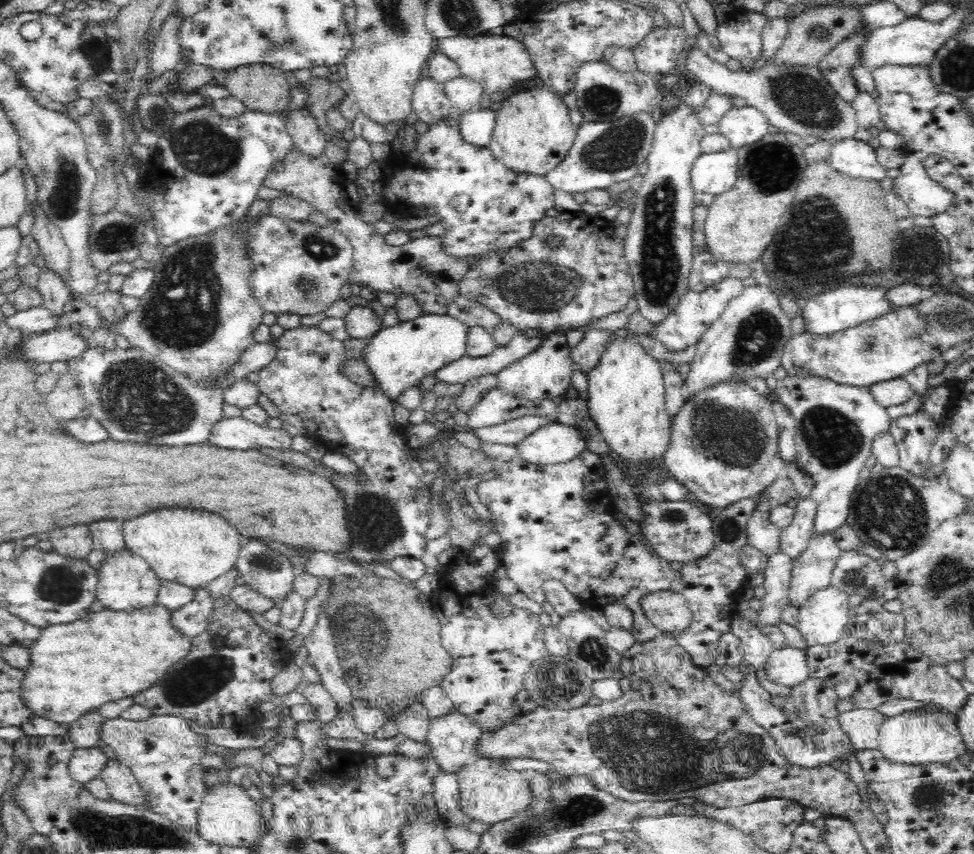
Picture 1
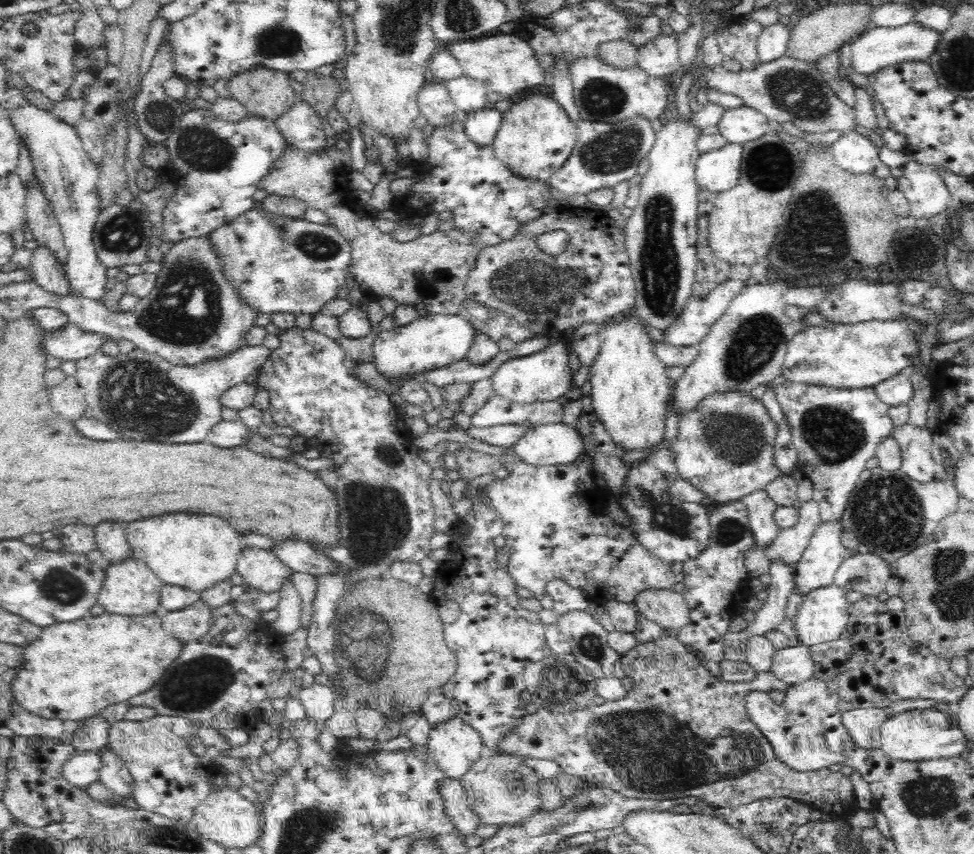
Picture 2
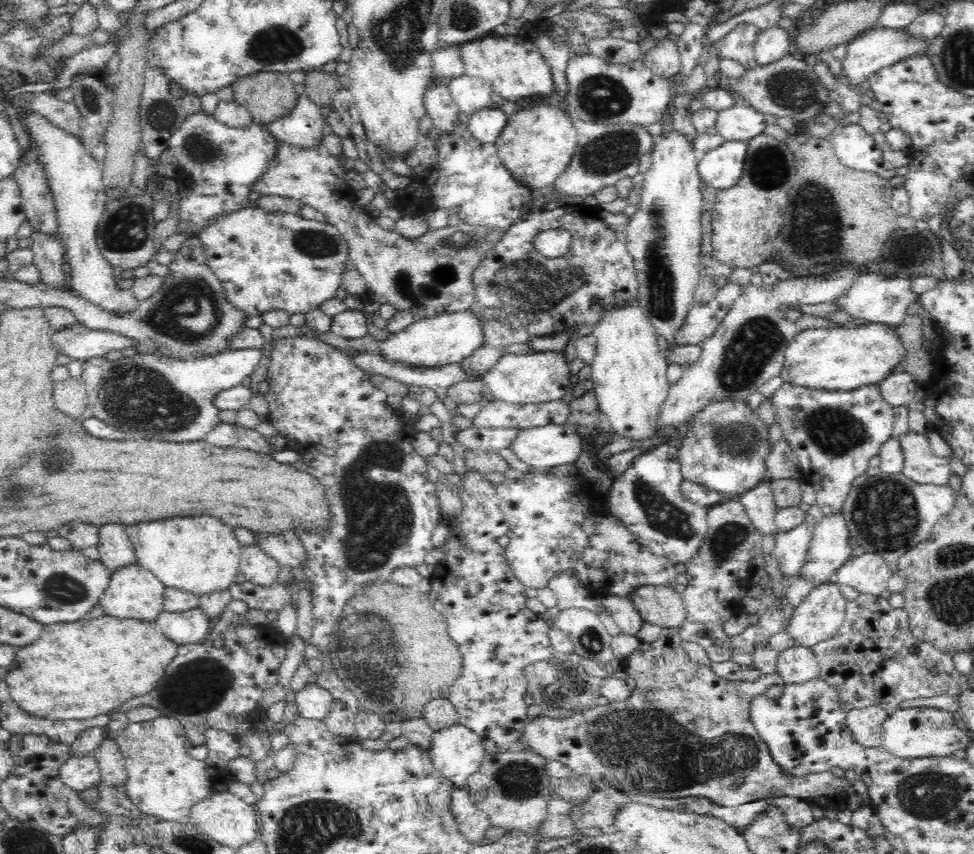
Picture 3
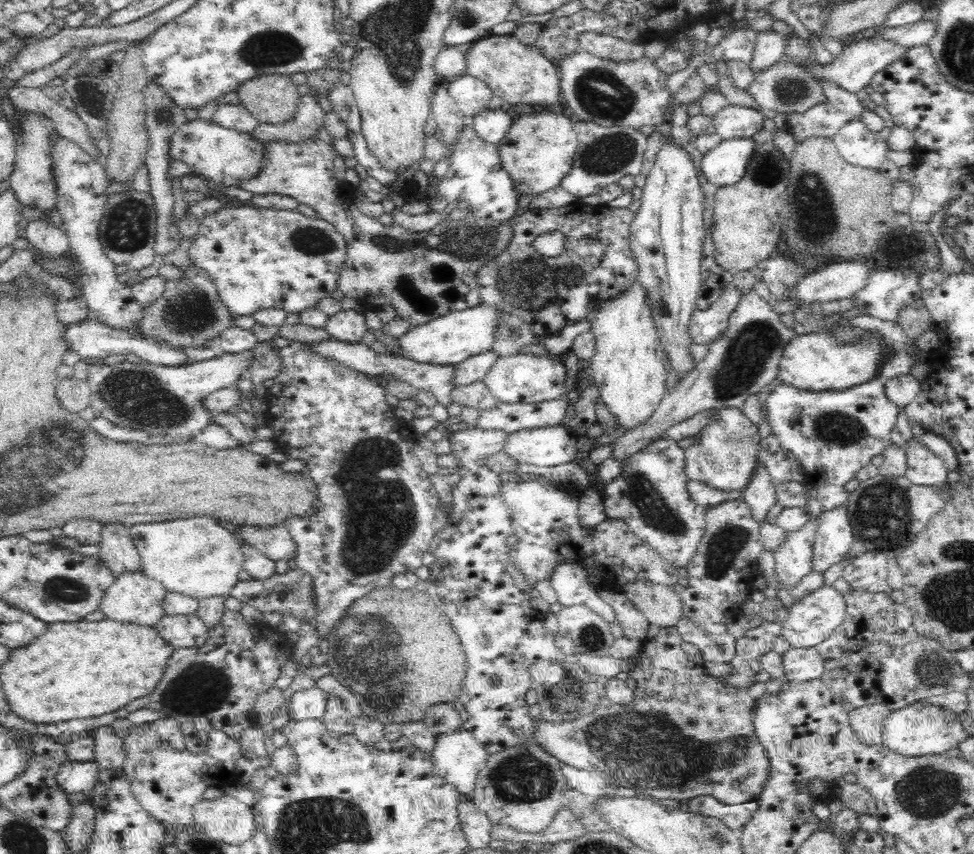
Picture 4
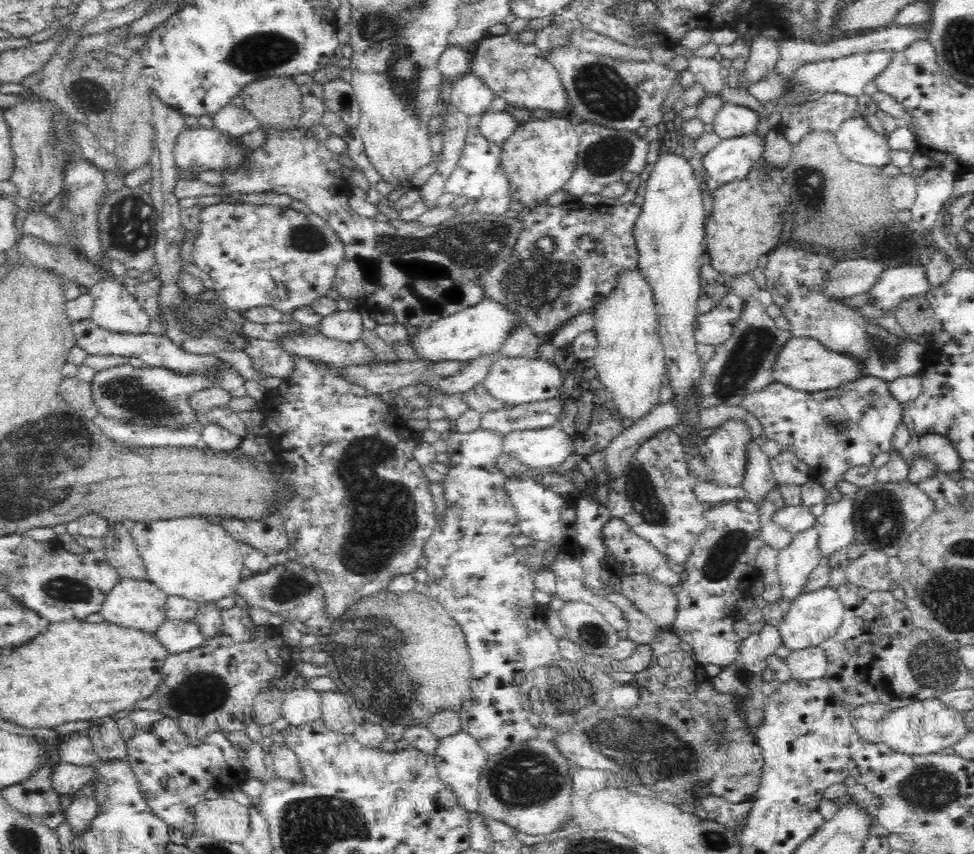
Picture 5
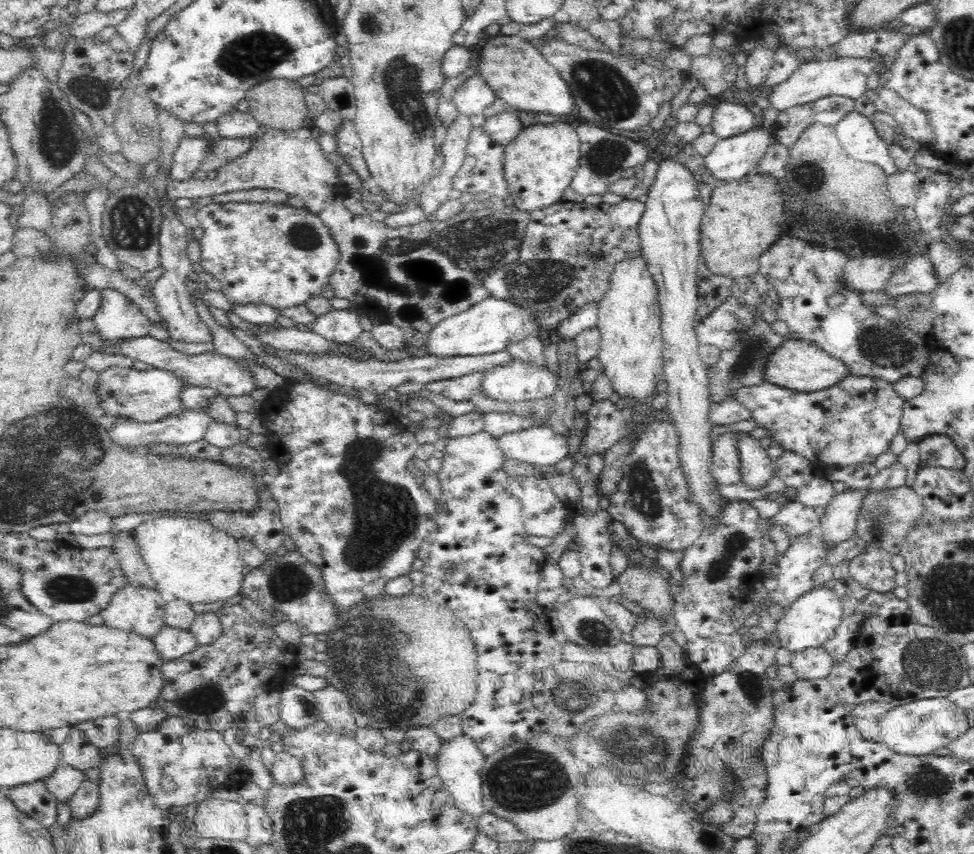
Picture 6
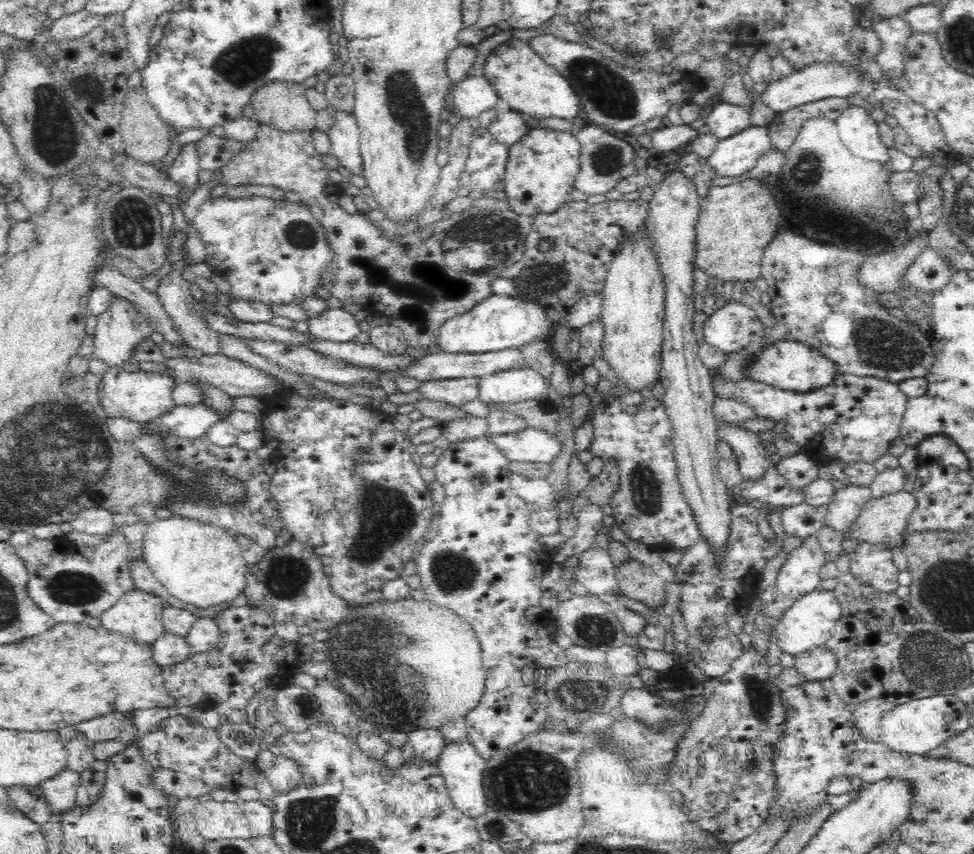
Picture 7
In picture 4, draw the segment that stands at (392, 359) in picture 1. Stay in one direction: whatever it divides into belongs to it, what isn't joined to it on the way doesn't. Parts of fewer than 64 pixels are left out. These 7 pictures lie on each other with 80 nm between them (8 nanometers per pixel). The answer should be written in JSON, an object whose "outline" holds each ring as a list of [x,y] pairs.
{"outline":[[[480,303],[466,310],[452,311],[446,316],[434,318],[426,324],[410,328],[401,336],[400,347],[404,357],[416,362],[435,365],[455,365],[486,350],[493,350],[496,340],[496,326],[500,324],[500,309]]]}

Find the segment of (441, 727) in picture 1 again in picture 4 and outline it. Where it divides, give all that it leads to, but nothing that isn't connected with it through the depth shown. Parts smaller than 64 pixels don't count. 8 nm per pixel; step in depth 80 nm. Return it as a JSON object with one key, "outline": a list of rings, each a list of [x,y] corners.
{"outline":[[[463,728],[436,735],[432,752],[435,771],[470,802],[474,800],[478,773],[485,767],[488,756],[486,749],[474,738],[474,735]]]}

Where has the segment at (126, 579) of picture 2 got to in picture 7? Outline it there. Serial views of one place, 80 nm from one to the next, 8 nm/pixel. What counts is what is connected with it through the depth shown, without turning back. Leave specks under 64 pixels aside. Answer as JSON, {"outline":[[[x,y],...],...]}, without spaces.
{"outline":[[[135,589],[122,594],[118,602],[100,616],[101,627],[151,645],[165,632],[162,619],[165,608],[160,597]]]}

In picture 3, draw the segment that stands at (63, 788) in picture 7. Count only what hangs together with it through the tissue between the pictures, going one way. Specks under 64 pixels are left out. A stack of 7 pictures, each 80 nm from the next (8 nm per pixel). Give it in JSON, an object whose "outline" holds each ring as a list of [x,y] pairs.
{"outline":[[[71,756],[59,770],[61,781],[77,792],[97,786],[100,776],[99,764],[94,756]]]}

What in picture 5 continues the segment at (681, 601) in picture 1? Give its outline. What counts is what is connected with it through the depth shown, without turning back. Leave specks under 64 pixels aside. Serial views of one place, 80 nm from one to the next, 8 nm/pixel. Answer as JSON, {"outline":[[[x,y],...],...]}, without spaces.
{"outline":[[[626,574],[617,580],[617,589],[659,627],[673,625],[678,597],[671,586],[660,584],[646,574]]]}

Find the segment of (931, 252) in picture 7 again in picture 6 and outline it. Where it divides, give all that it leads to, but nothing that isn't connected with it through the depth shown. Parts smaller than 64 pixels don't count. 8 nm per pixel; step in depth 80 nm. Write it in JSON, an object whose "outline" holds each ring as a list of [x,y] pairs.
{"outline":[[[926,251],[911,256],[896,272],[892,272],[882,290],[895,298],[912,293],[930,293],[938,285],[934,263]]]}

